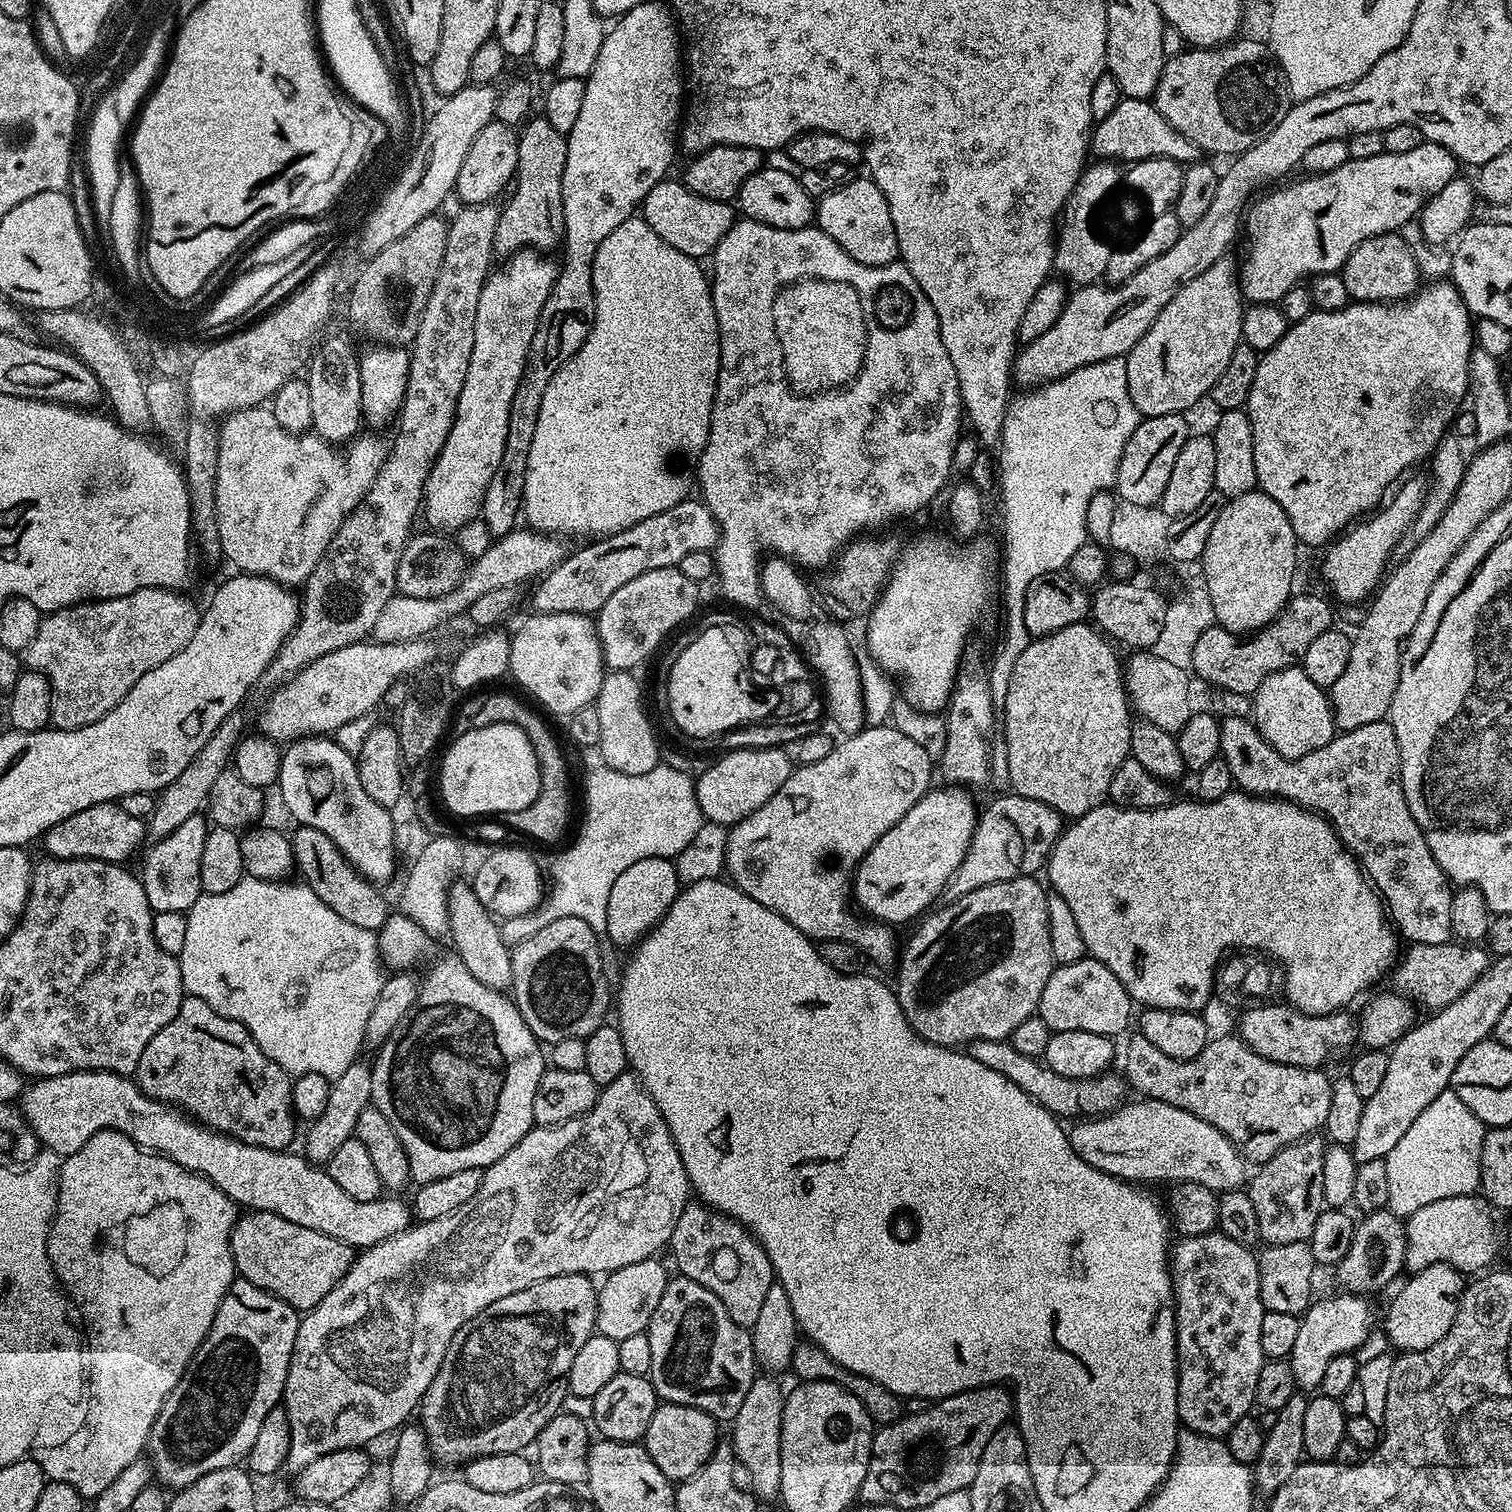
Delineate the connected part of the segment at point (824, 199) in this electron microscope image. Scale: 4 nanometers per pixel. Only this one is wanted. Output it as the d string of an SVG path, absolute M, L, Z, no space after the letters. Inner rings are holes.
M853 178L838 190L819 197L816 204L815 223L852 258L863 264L882 266L897 259L900 247L894 234L894 218L890 218L890 206L884 192L871 178Z

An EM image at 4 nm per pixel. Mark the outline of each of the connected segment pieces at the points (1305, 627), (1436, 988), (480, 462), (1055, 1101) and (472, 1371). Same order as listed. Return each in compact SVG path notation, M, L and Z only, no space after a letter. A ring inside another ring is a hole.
M1312 592L1293 595L1282 611L1266 627L1238 639L1237 633L1228 632L1219 626L1205 627L1204 633L1194 646L1190 664L1200 671L1204 680L1233 692L1236 696L1255 694L1258 686L1270 674L1283 668L1299 665L1304 659L1310 642L1318 634L1333 627L1332 608L1320 596ZM1212 627L1212 628L1211 628ZM1236 640L1240 640L1236 644Z
M1460 942L1446 944L1412 944L1409 952L1399 957L1392 980L1405 997L1422 1000L1429 1008L1439 1010L1453 1004L1467 988L1478 979L1490 963L1490 956L1483 947L1465 946Z
M525 250L513 253L502 268L489 271L488 279L482 286L482 294L478 298L478 314L474 322L474 350L468 359L468 369L464 385L458 398L456 417L452 422L446 442L433 462L432 469L424 483L423 503L428 508L428 520L437 529L452 528L459 530L465 524L477 519L480 503L486 494L486 486L490 486L490 478L494 478L494 470L500 468L504 457L504 447L508 441L508 423L510 422L510 402L514 402L514 394L520 385L520 379L528 366L528 351L534 330L538 326L538 318L542 314L542 306L556 281L557 261L540 258L536 250Z
M973 1039L967 1045L966 1051L969 1056L982 1062L982 1066L990 1066L992 1070L998 1070L1000 1074L1010 1078L1016 1086L1026 1094L1030 1094L1030 1098L1034 1098L1046 1111L1051 1112L1057 1118L1076 1116L1079 1112L1086 1112L1082 1114L1096 1118L1101 1114L1108 1114L1120 1108L1125 1099L1123 1096L1126 1084L1119 1075L1117 1077L1112 1076L1113 1074L1093 1076L1089 1081L1071 1080L1065 1076L1054 1074L1054 1070L1050 1070L1047 1064L1041 1062L1037 1057L1018 1054L1018 1050L1014 1050L1014 1046L1008 1040Z
M566 1274L526 1286L518 1294L506 1294L506 1298L486 1306L454 1334L446 1358L442 1358L442 1366L438 1366L438 1374L434 1374L434 1382L430 1382L418 1409L418 1424L428 1440L433 1461L464 1466L503 1452L523 1453L542 1426L561 1411L560 1403L568 1392L570 1362L574 1362L574 1354L586 1338L594 1335L596 1327L598 1288L588 1280L591 1279L584 1274Z

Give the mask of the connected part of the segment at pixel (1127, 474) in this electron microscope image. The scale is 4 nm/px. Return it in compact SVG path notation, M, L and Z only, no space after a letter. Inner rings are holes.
M1179 412L1141 419L1140 425L1126 442L1118 466L1114 488L1121 501L1148 508L1159 505L1166 490L1166 482L1170 482L1174 462L1178 459L1182 446L1186 446L1190 435L1190 429L1184 419Z

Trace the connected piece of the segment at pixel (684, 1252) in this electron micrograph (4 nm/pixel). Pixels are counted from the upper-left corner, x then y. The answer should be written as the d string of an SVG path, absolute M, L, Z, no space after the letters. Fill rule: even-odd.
M689 1202L674 1226L670 1241L676 1272L698 1282L726 1306L738 1326L751 1330L761 1313L766 1292L774 1282L772 1263L755 1236L732 1216L725 1216L703 1202Z

